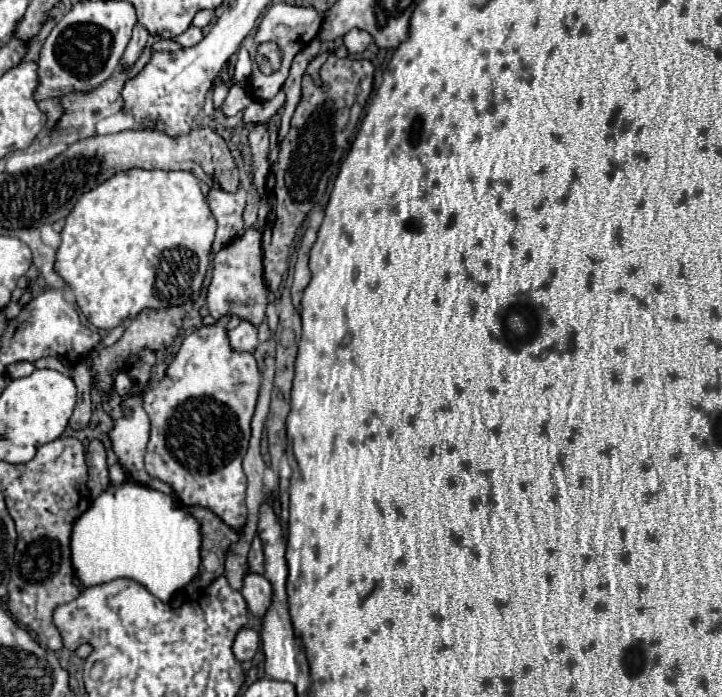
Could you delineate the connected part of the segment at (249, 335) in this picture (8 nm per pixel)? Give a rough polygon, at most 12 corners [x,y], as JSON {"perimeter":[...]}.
{"perimeter":[[243,320],[229,332],[233,348],[253,352],[257,326]]}

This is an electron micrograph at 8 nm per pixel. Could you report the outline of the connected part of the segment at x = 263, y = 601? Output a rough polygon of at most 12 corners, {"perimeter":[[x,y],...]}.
{"perimeter":[[247,572],[243,594],[249,610],[257,618],[269,608],[273,596],[265,576]]}

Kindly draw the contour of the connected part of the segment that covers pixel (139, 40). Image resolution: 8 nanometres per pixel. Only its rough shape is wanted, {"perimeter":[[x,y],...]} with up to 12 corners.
{"perimeter":[[137,22],[129,40],[123,66],[137,60],[139,52],[147,44],[149,32]]}

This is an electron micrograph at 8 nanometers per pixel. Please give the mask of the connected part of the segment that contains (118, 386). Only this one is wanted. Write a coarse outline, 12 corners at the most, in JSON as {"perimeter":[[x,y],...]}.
{"perimeter":[[125,372],[115,376],[113,386],[119,396],[127,396],[133,388]]}

